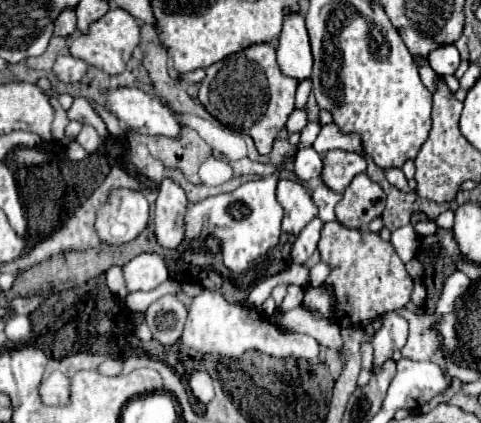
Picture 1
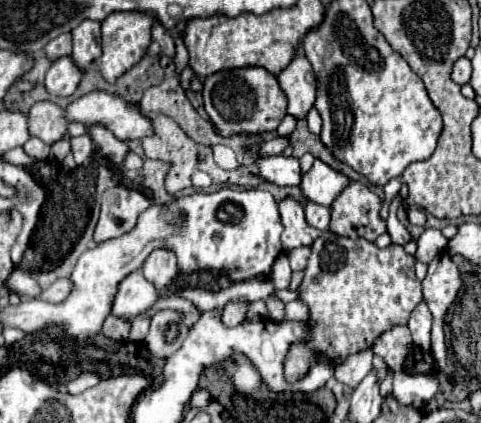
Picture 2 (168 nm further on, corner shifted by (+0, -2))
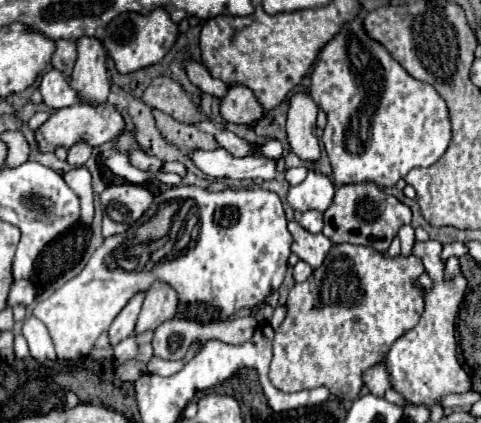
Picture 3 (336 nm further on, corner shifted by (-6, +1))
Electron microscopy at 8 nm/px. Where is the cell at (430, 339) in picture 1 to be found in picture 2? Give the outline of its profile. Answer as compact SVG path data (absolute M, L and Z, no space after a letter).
M394 325L390 331L382 333L372 345L374 355L382 357L388 367L400 371L410 355L410 329L406 325Z

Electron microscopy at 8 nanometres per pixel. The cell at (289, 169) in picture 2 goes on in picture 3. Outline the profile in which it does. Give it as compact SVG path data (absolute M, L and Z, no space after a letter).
M224 148L192 150L188 156L212 180L220 180L220 178L272 180L276 178L276 160L270 160L270 158L254 158L254 156L234 158L234 156L228 156Z

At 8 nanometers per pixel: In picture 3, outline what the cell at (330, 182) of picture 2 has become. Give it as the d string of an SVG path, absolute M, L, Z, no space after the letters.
M310 170L306 180L292 186L288 192L288 204L294 212L306 212L306 210L320 210L324 212L332 204L336 186L330 178L326 178L318 170Z

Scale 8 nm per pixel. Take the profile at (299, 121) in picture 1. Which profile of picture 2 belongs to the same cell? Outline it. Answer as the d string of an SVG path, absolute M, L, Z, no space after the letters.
M276 135L274 139L270 139L270 141L262 141L262 145L260 145L260 155L280 155L286 147L290 145L290 137L280 137L280 135Z

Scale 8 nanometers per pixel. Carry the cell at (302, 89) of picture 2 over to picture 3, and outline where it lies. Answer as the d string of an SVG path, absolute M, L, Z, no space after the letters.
M300 92L290 98L286 134L288 134L290 150L302 162L320 160L320 146L316 138L316 114L318 114L318 106L308 94Z

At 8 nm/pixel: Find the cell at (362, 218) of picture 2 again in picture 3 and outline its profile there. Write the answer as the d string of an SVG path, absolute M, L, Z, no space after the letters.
M372 182L346 184L346 186L336 186L334 200L330 208L324 212L322 234L328 236L332 244L342 244L342 242L360 244L360 246L370 246L380 254L386 254L398 230L404 224L410 224L410 220L412 220L410 208L400 200L396 200L394 196L386 194L376 184Z

